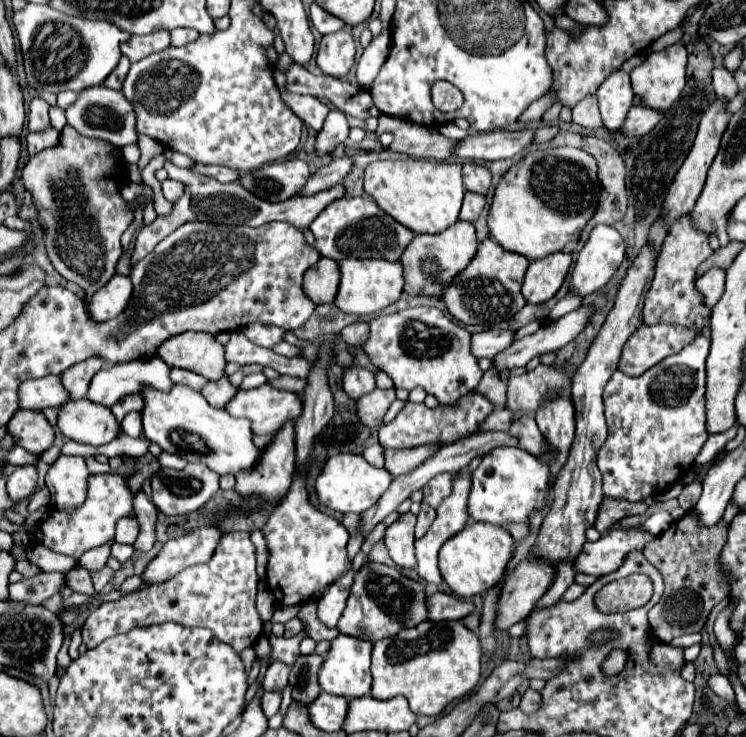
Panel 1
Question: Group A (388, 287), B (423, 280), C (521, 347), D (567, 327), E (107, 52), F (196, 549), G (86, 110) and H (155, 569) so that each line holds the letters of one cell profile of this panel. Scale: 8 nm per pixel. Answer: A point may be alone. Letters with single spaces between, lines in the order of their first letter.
A
B
C D
E
F H
G

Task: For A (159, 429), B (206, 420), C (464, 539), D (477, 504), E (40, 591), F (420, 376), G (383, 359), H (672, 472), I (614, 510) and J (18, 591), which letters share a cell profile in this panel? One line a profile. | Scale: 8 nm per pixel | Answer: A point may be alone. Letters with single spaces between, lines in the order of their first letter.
A B
C
D
E J
F G
H
I

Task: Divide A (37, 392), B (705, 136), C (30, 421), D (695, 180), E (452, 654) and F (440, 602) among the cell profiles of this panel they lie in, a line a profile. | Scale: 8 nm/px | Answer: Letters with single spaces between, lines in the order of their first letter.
A
B D
C
E
F

